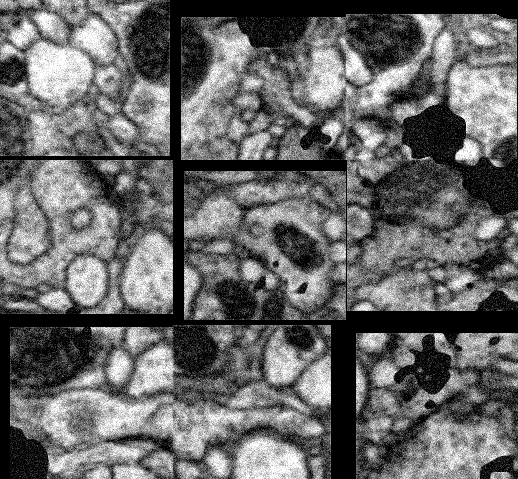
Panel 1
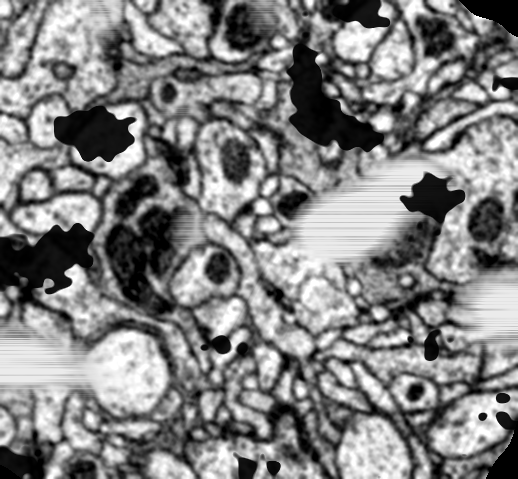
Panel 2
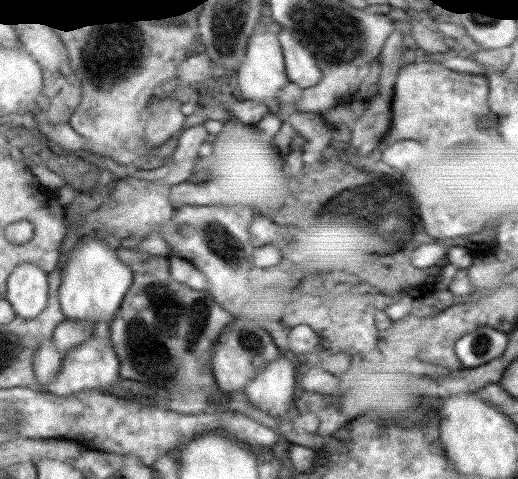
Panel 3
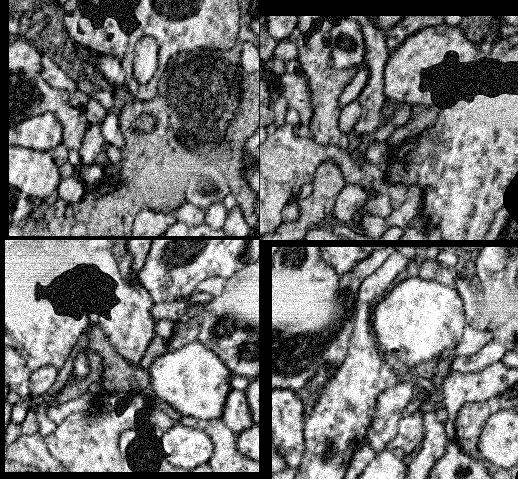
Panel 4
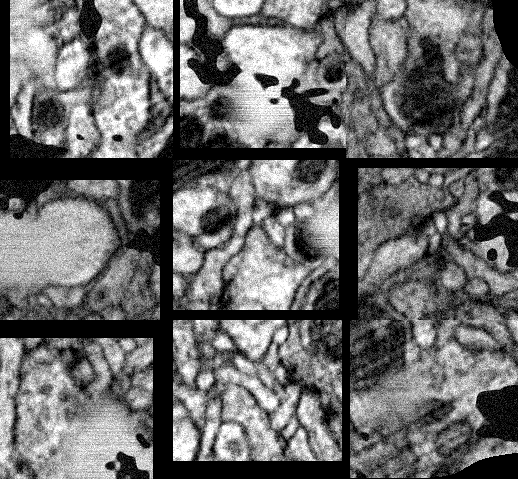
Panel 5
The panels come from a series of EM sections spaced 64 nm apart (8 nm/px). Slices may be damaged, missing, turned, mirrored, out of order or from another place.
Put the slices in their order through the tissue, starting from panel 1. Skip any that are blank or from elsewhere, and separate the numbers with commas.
1, 3, 4, 2, 5

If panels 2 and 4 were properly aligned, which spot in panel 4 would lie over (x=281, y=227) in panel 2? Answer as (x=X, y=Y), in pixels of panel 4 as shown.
(x=230, y=197)

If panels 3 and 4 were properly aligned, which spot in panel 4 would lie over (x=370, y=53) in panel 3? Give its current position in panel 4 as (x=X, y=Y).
(x=42, y=62)

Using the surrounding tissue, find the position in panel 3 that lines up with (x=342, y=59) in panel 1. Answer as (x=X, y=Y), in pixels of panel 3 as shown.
(x=281, y=56)

